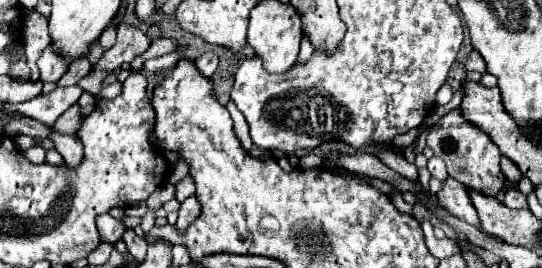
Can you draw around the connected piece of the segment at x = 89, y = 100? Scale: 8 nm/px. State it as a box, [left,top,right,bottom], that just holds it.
[78,92,96,117]

